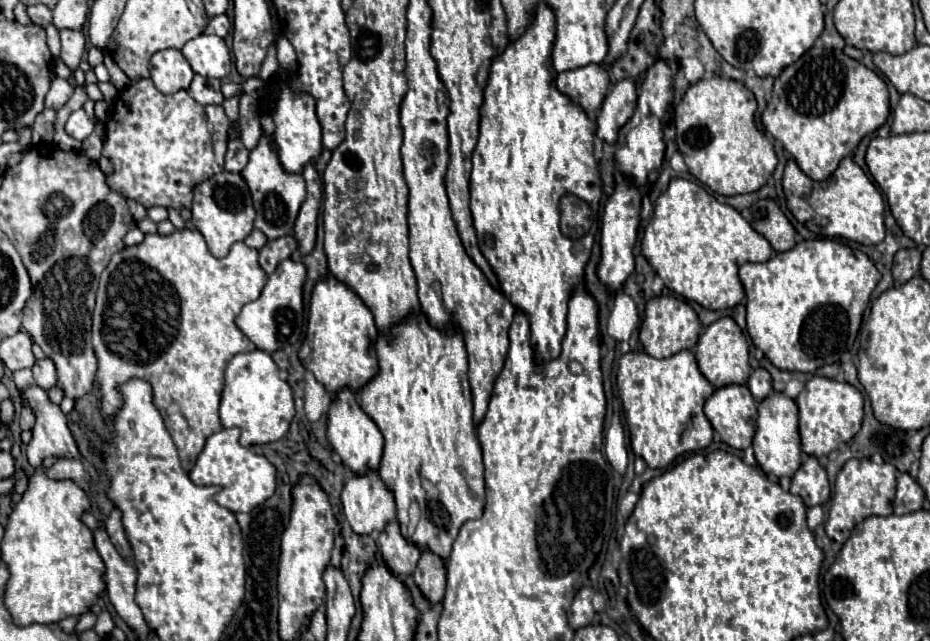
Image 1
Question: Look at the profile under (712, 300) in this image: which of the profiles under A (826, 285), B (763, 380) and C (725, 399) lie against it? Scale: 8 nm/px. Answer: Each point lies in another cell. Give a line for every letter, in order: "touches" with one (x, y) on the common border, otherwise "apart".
A: touches (746, 263)
B: apart
C: apart

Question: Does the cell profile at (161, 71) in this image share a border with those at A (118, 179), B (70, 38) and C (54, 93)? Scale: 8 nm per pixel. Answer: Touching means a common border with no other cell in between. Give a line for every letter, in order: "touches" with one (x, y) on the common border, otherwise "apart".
A: touches (162, 91)
B: apart
C: apart

